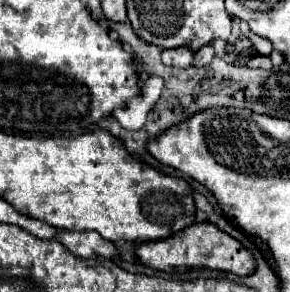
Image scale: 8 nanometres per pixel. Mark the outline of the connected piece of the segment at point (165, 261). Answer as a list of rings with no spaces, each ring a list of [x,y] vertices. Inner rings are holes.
[[[196,222],[196,226],[188,226],[188,230],[182,230],[182,234],[176,234],[176,238],[164,238],[160,242],[142,242],[134,248],[134,256],[144,266],[156,270],[188,266],[188,268],[210,268],[232,272],[236,276],[248,276],[256,268],[252,254],[238,240],[234,240],[232,236],[228,236],[210,222]]]

